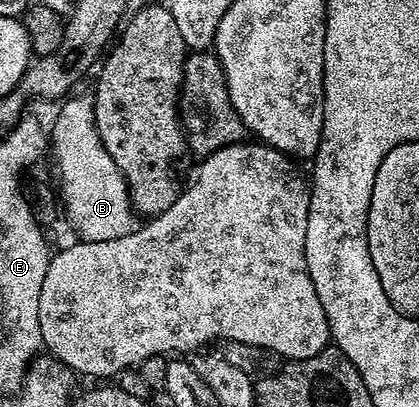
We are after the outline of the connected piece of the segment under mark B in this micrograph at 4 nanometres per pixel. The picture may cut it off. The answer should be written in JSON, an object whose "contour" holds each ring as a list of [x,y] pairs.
{"contour":[[[69,96],[63,102],[64,106],[56,113],[56,122],[50,125],[50,153],[56,156],[54,168],[59,173],[65,174],[69,181],[62,187],[62,195],[59,200],[64,204],[68,212],[68,221],[80,232],[79,236],[86,241],[105,241],[106,239],[118,239],[122,235],[131,233],[137,228],[138,219],[134,212],[132,199],[129,196],[128,184],[116,165],[114,159],[106,151],[102,139],[96,130],[96,111],[93,98]]]}

